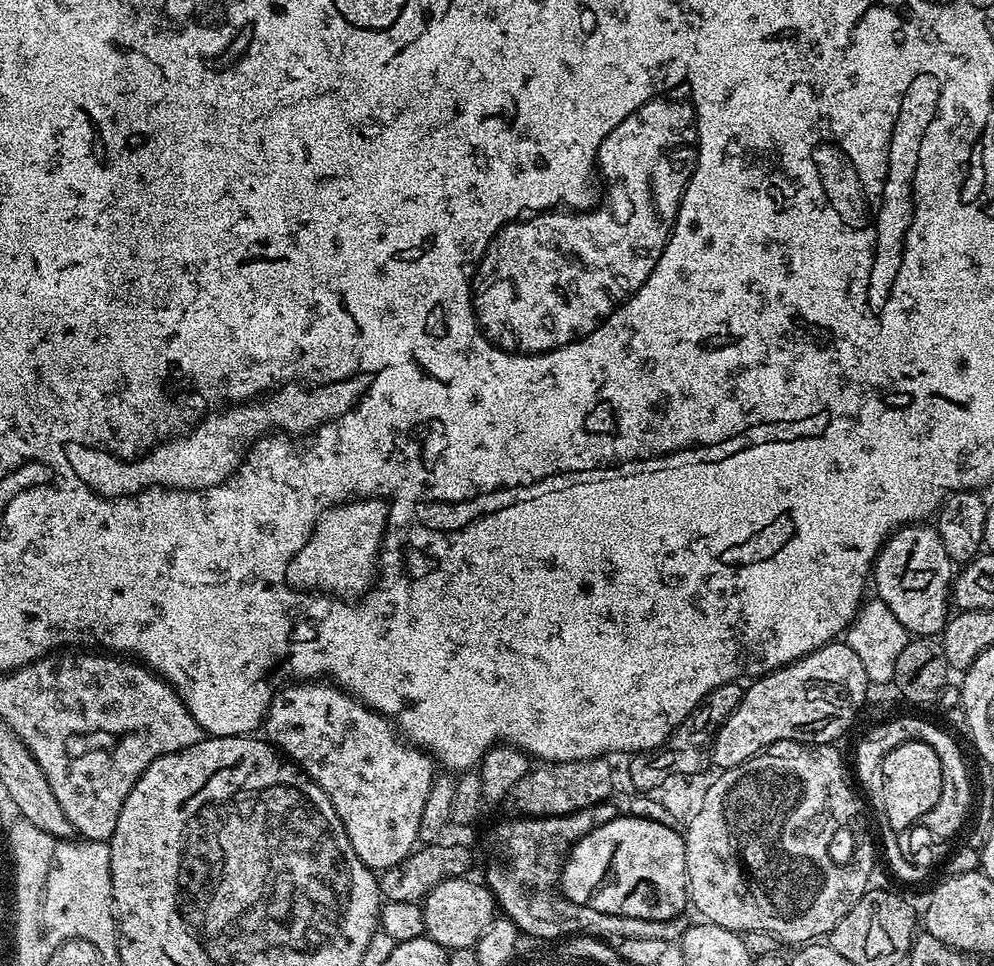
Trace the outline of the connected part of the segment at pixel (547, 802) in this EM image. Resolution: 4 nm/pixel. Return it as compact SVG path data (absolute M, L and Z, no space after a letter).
M607 759L575 760L574 762L544 762L533 767L513 786L510 804L524 818L562 818L595 804L605 803L614 792L611 768Z

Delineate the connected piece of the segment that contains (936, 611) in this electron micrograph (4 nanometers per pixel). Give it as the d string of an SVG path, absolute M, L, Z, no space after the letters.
M924 522L909 524L892 533L876 555L875 595L890 608L905 630L916 638L936 638L943 633L950 615L953 579L954 565L946 554L946 546L942 546L942 538L935 527Z

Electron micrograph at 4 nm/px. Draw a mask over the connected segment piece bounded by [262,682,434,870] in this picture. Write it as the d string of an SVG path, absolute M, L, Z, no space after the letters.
M292 682L289 685L273 695L262 725L263 735L328 795L350 838L350 846L354 846L354 854L358 854L367 868L383 870L411 856L418 844L422 809L426 807L426 798L430 798L434 783L432 757L403 739L389 717L366 707L335 684Z

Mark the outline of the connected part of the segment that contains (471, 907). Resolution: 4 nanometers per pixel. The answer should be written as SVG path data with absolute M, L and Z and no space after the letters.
M467 875L449 876L446 882L438 882L438 886L434 886L422 901L425 933L446 950L475 948L498 915L497 900L488 885L479 879L468 879L472 878Z

